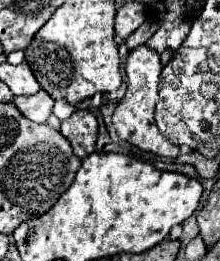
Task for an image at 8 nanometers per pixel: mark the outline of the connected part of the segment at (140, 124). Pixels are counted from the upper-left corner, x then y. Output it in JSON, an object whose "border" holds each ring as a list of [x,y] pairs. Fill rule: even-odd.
{"border":[[[142,44],[136,50],[130,52],[126,60],[126,94],[120,100],[120,104],[114,110],[114,128],[118,136],[130,144],[134,144],[140,150],[164,156],[164,158],[176,158],[180,154],[180,148],[170,144],[156,128],[154,122],[154,104],[158,98],[158,80],[160,80],[160,54],[152,50],[150,46]]]}

